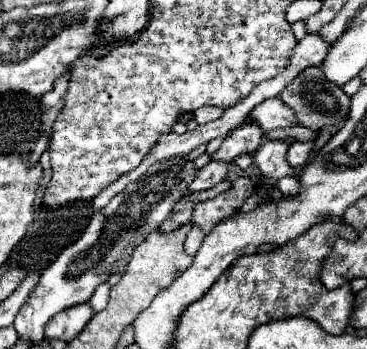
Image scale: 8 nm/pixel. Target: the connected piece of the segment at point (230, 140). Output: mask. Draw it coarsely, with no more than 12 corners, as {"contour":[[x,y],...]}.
{"contour":[[248,120],[224,138],[212,158],[232,162],[262,144],[262,128]]}

